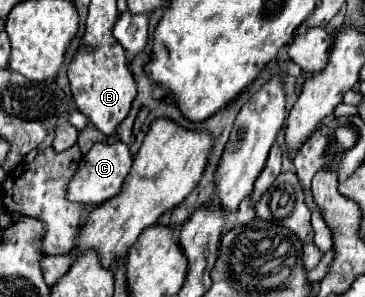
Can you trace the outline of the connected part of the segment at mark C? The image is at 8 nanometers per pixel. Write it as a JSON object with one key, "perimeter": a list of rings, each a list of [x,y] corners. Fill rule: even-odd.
{"perimeter":[[[123,142],[93,144],[91,150],[79,162],[77,172],[73,174],[73,178],[67,184],[67,200],[79,202],[79,204],[103,204],[105,200],[113,198],[121,190],[121,184],[131,170],[131,164],[133,164],[133,158],[129,154],[127,144],[123,144]]]}

